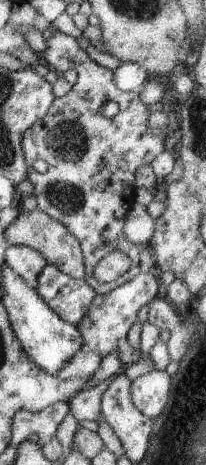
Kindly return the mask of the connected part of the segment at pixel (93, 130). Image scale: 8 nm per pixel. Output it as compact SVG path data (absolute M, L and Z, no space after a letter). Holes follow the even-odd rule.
M54 32L52 38L47 40L49 49L43 52L43 61L49 64L59 74L66 70L76 70L78 75L77 82L71 90L62 97L56 97L50 105L48 112L36 120L22 138L22 150L24 150L24 160L28 164L28 176L32 186L34 186L34 195L37 200L37 209L41 210L64 224L79 241L81 251L85 260L84 282L96 292L97 295L108 293L137 274L148 273L154 266L151 248L147 244L132 244L124 234L124 218L135 202L135 172L144 165L149 165L152 160L160 153L163 153L164 139L166 135L156 134L154 130L148 128L148 116L150 110L148 106L140 100L137 91L123 91L114 84L113 71L96 64L88 56L85 50L80 48L78 39L63 32ZM108 102L118 104L119 112L114 117L105 117L100 113L102 106ZM44 160L48 164L48 169L44 173L38 173L34 170L34 162ZM115 250L121 250L130 256L132 266L126 274L109 283L101 283L94 278L94 266L104 258L106 254Z

